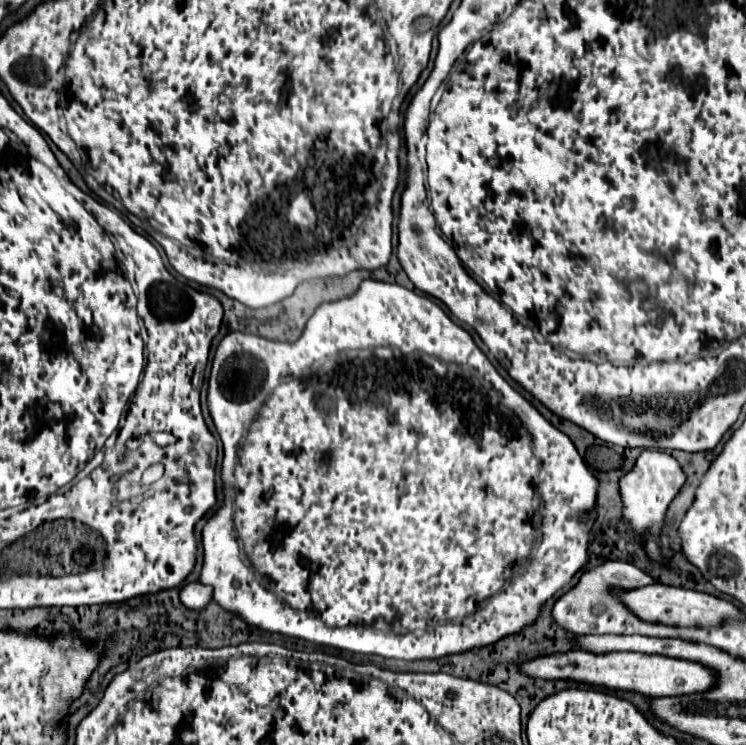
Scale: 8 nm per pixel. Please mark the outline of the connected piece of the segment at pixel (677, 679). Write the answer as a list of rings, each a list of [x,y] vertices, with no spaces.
[[[555,652],[549,656],[537,656],[519,664],[519,672],[529,678],[541,680],[571,680],[583,684],[595,684],[609,690],[639,692],[645,696],[679,696],[691,692],[703,692],[713,686],[713,672],[705,666],[689,660],[677,660],[657,654],[639,654],[639,652],[609,652],[609,654],[591,654],[591,652]]]

